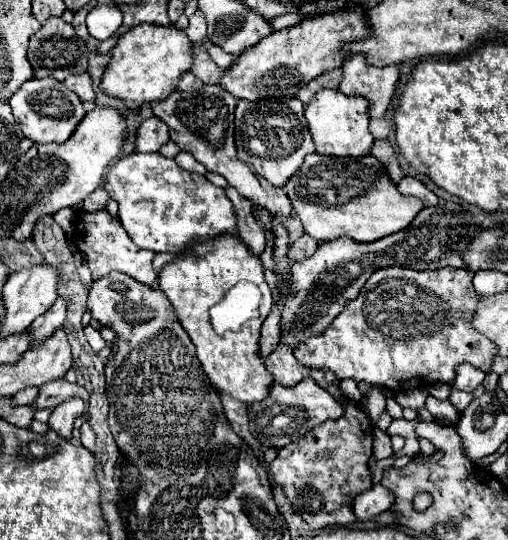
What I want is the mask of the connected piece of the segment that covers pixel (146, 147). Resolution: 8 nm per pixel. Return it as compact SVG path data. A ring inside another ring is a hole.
M152 115L138 129L136 151L140 151L140 153L156 153L168 141L170 141L168 125L162 119L156 119L156 115Z

